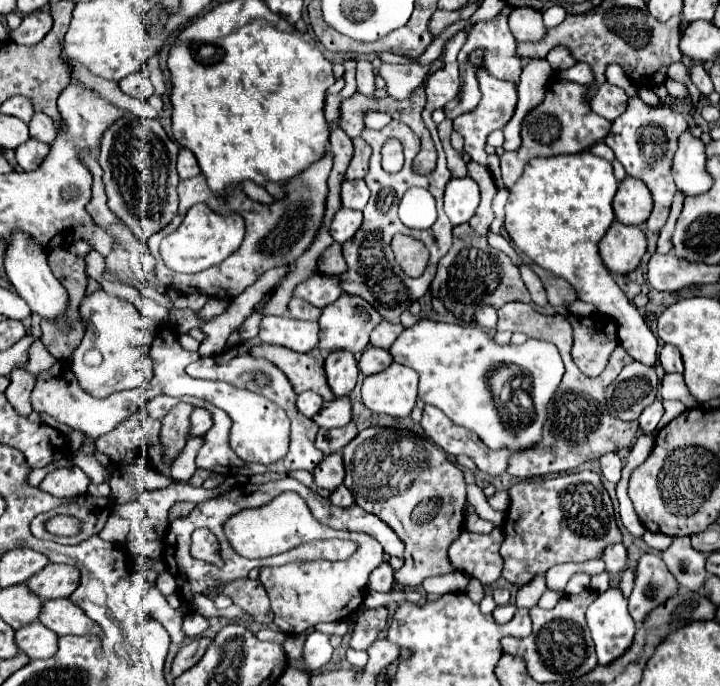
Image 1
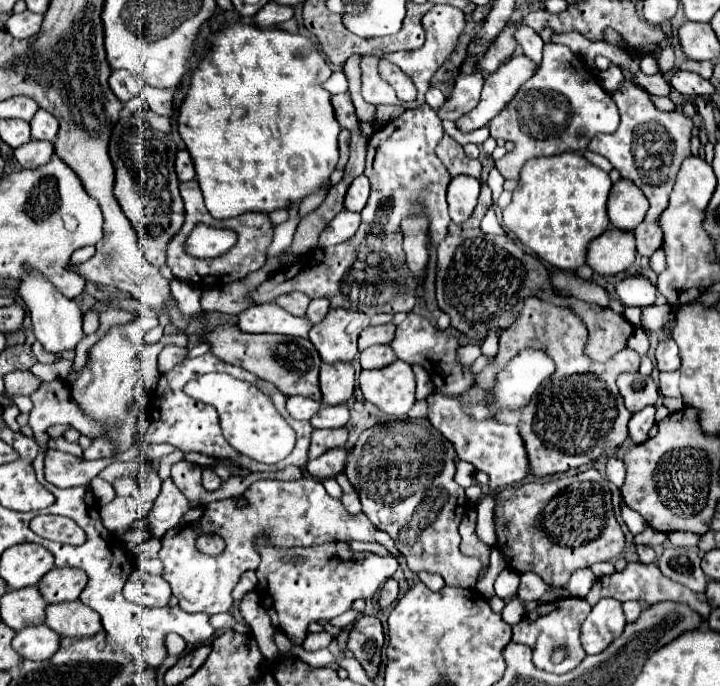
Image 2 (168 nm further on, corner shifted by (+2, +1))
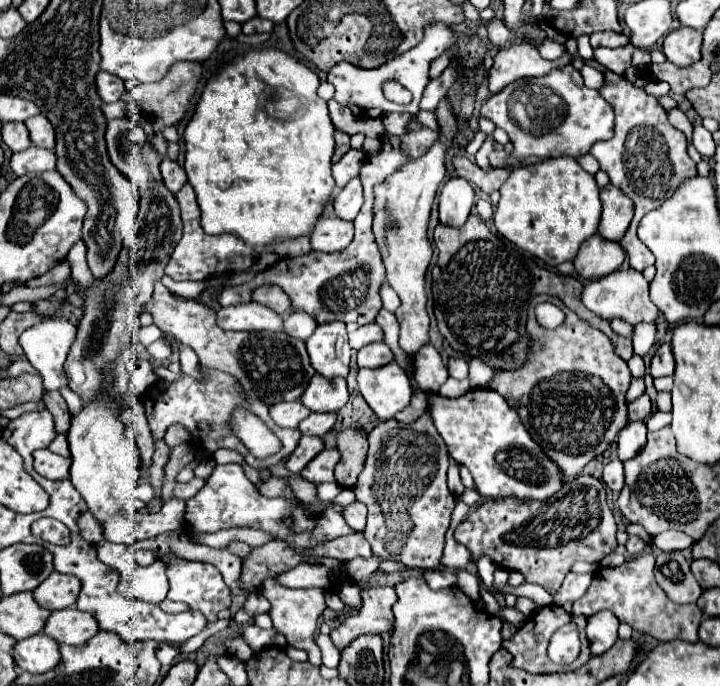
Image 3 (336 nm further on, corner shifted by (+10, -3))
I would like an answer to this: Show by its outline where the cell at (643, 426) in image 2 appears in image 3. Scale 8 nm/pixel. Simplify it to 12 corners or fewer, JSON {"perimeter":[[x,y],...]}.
{"perimeter":[[630,422],[618,434],[618,458],[634,458],[646,444],[646,424]]}

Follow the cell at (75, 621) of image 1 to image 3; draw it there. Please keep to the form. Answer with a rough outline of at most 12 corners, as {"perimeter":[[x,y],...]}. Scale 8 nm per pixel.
{"perimeter":[[76,608],[50,612],[42,630],[58,644],[78,646],[98,632]]}

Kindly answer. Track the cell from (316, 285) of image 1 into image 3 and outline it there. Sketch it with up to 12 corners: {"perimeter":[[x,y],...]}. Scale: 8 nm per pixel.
{"perimeter":[[290,312],[284,332],[306,340],[316,330],[308,312]]}

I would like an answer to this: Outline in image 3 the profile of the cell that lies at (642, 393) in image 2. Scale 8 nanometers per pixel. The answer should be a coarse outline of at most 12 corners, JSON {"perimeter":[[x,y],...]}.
{"perimeter":[[648,394],[628,402],[630,420],[646,420],[652,404]]}

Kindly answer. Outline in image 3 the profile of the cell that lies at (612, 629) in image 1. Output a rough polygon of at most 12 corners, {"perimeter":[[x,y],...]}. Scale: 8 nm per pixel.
{"perimeter":[[608,610],[586,624],[592,654],[602,654],[618,638],[618,618]]}

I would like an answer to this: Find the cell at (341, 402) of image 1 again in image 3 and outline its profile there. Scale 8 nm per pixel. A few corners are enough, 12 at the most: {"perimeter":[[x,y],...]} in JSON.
{"perimeter":[[310,414],[300,432],[324,436],[336,424],[336,414]]}

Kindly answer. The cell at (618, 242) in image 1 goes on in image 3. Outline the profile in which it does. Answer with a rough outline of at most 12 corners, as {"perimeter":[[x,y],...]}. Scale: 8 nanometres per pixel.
{"perimeter":[[594,234],[574,258],[580,278],[598,280],[622,266],[618,242]]}

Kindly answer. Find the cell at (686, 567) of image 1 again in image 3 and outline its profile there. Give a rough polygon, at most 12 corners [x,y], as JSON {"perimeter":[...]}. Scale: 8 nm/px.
{"perimeter":[[682,552],[658,554],[656,582],[672,602],[696,602],[702,588]]}

